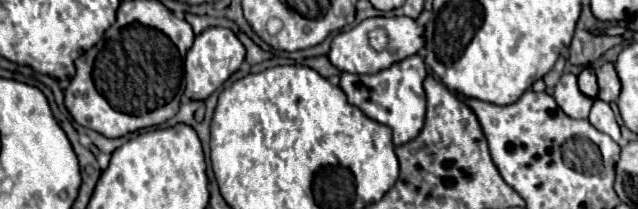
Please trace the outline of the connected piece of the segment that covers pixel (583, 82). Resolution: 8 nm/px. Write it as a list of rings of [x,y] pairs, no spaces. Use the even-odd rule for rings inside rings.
[[[585,68],[579,74],[579,90],[589,98],[597,98],[597,78],[593,68]]]

